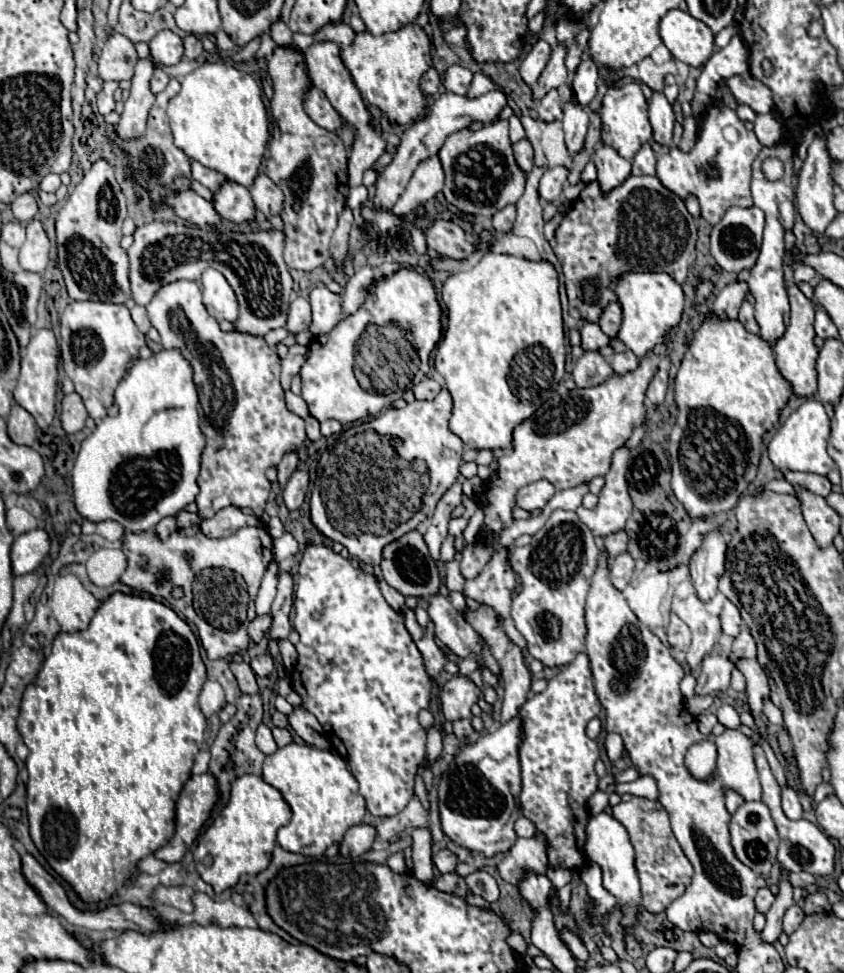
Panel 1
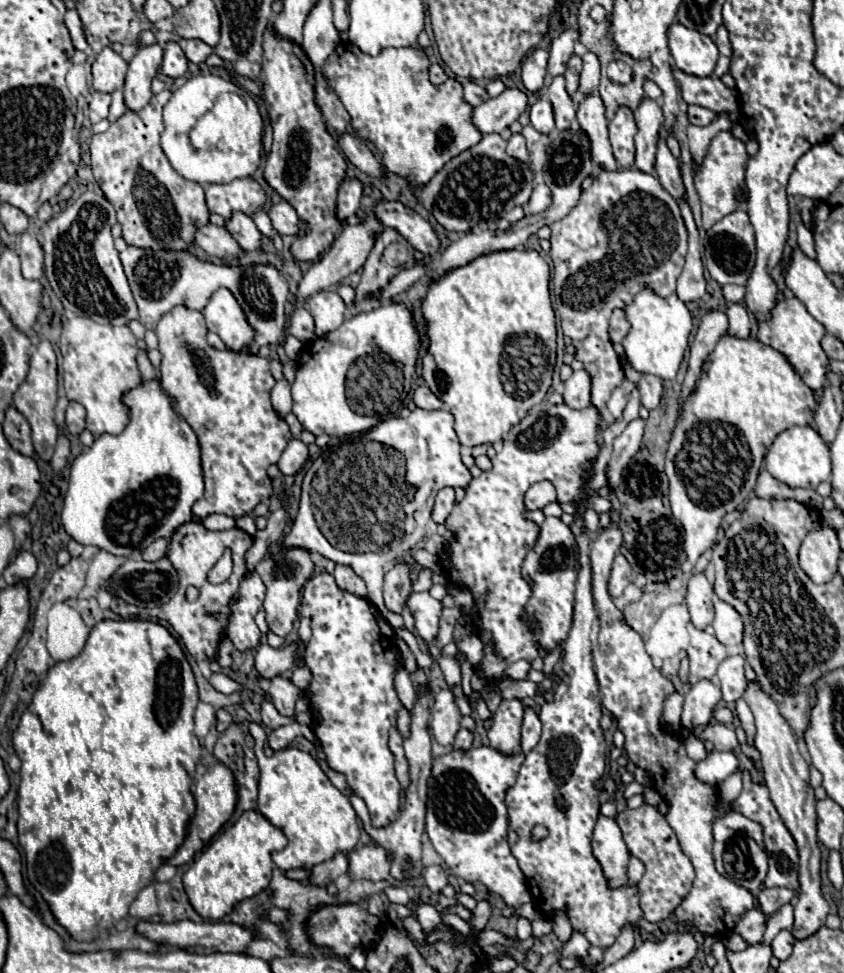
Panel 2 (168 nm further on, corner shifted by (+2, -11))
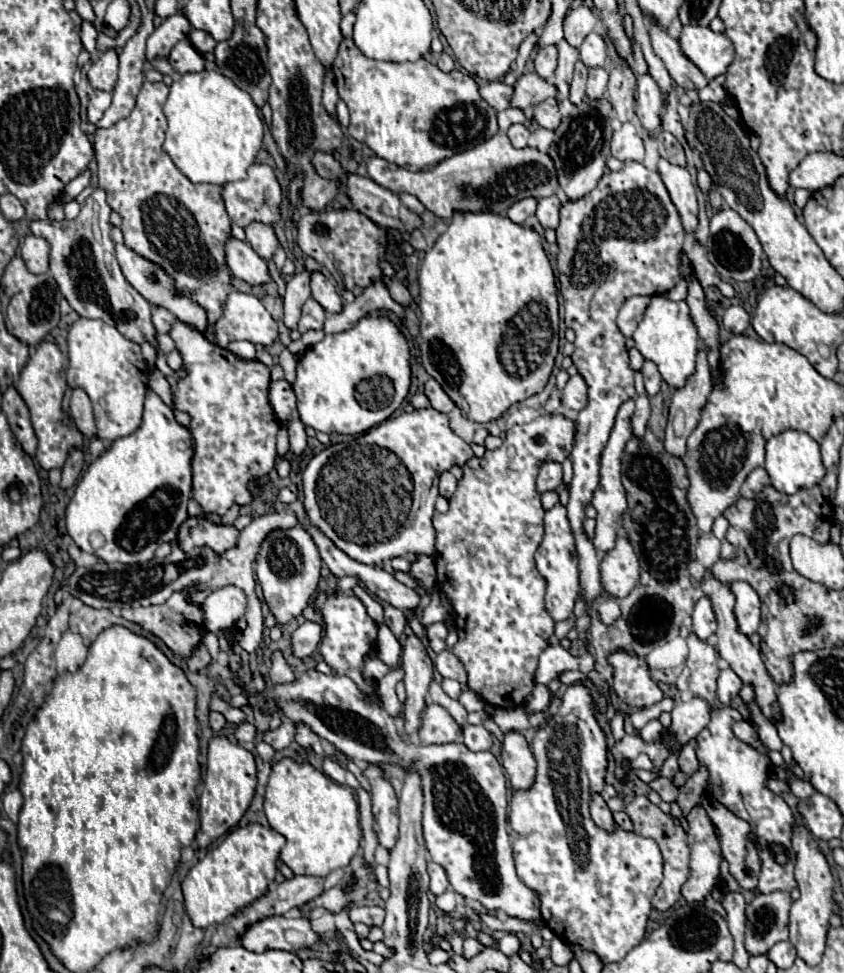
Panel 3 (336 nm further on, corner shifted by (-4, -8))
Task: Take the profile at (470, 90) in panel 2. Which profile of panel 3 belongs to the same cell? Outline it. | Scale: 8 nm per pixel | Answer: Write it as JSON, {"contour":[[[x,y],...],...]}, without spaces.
{"contour":[[[492,81],[492,83],[482,83],[480,85],[480,95],[482,99],[492,105],[496,111],[504,111],[510,107],[510,97],[512,97],[512,87],[508,87],[502,81]]]}

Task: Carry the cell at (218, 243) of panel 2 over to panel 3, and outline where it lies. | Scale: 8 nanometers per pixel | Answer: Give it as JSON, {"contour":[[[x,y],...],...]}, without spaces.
{"contour":[[[228,237],[224,245],[224,255],[234,277],[240,277],[252,285],[264,285],[270,281],[266,261],[258,257],[258,253],[248,243],[236,237]]]}

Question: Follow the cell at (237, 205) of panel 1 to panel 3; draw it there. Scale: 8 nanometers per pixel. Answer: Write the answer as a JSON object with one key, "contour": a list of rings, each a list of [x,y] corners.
{"contour":[[[254,223],[248,225],[246,229],[246,241],[252,245],[252,249],[262,257],[262,259],[272,259],[274,251],[278,249],[278,239],[276,233],[270,225],[262,225],[262,223]]]}

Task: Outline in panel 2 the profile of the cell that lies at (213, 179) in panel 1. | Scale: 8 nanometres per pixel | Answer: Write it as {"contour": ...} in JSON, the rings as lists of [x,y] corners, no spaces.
{"contour":[[[240,178],[230,184],[208,184],[204,188],[206,204],[210,212],[230,218],[234,212],[244,212],[252,216],[262,210],[266,202],[264,188],[254,178]]]}

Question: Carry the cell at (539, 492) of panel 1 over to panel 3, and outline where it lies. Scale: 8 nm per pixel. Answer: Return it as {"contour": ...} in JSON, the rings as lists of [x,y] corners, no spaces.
{"contour":[[[544,463],[538,473],[536,491],[542,495],[546,491],[556,491],[562,483],[562,465],[560,463]]]}

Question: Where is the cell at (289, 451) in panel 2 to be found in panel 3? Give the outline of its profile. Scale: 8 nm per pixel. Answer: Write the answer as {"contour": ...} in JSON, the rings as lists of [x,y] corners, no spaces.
{"contour":[[[292,415],[290,417],[290,427],[288,427],[288,435],[290,435],[290,451],[294,455],[302,455],[302,451],[306,449],[306,431],[304,431],[304,425],[302,421],[298,419],[298,415]]]}

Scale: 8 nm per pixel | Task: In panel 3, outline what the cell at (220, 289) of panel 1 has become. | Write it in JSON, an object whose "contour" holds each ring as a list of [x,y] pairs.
{"contour":[[[232,291],[224,301],[222,317],[214,323],[214,331],[220,347],[226,347],[236,339],[268,347],[278,337],[278,325],[264,303],[256,295],[238,291]]]}

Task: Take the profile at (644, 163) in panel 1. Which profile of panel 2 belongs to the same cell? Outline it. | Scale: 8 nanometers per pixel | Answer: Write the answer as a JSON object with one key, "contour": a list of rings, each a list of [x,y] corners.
{"contour":[[[644,96],[638,108],[634,110],[634,122],[638,126],[638,132],[634,136],[636,142],[636,168],[642,172],[652,172],[654,170],[654,156],[656,156],[656,144],[658,144],[658,134],[664,126],[664,116],[662,108],[656,100]]]}

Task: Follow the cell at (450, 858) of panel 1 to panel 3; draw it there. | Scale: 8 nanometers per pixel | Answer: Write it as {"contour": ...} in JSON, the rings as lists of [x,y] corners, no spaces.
{"contour":[[[428,863],[428,873],[430,873],[430,891],[434,895],[442,895],[448,889],[448,881],[446,881],[446,871],[442,869],[442,865],[438,863]]]}

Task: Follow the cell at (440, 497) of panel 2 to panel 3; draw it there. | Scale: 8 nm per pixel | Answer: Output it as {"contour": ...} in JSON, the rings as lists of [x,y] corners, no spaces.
{"contour":[[[446,471],[446,473],[440,475],[440,495],[442,495],[442,497],[450,499],[450,497],[454,495],[456,485],[458,485],[458,481],[456,481],[456,477],[454,477],[450,471]]]}

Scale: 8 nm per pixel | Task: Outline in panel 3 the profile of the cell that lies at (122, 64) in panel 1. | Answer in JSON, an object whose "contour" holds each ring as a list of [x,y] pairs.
{"contour":[[[108,49],[100,55],[98,61],[92,63],[88,71],[88,81],[102,91],[112,91],[118,79],[118,53],[114,49]]]}

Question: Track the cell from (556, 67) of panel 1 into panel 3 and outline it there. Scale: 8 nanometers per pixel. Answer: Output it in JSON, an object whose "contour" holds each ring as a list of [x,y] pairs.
{"contour":[[[586,5],[574,7],[570,15],[566,15],[564,19],[564,39],[578,49],[586,39],[586,35],[592,33],[596,27],[598,27],[598,19]]]}

